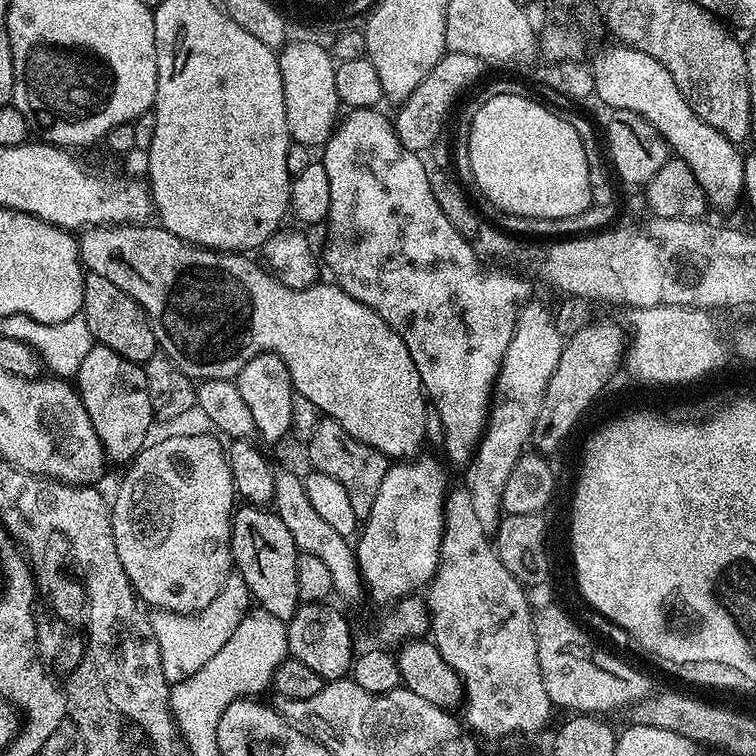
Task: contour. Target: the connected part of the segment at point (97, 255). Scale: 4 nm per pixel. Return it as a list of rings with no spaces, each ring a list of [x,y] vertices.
[[[101,224],[83,229],[78,236],[80,263],[88,272],[102,274],[102,278],[114,282],[114,286],[118,286],[118,290],[126,290],[126,294],[130,294],[130,298],[134,298],[134,302],[138,302],[138,306],[142,306],[142,310],[148,316],[159,351],[171,358],[178,366],[178,370],[182,370],[196,382],[208,379],[232,380],[240,373],[242,366],[246,366],[246,362],[250,362],[250,358],[254,358],[260,352],[273,352],[282,358],[282,362],[286,362],[286,366],[290,370],[293,389],[299,395],[310,398],[310,402],[314,402],[314,406],[318,406],[327,419],[336,420],[354,438],[366,442],[374,450],[378,450],[389,458],[412,458],[421,451],[420,443],[423,442],[424,431],[428,428],[428,412],[430,416],[424,383],[420,380],[418,366],[414,366],[414,358],[410,358],[410,350],[406,350],[406,342],[402,342],[402,338],[398,338],[398,334],[377,312],[370,310],[362,302],[350,298],[350,294],[343,292],[334,282],[327,282],[328,284],[317,282],[311,288],[302,290],[287,288],[282,286],[282,282],[275,280],[267,268],[261,266],[257,261],[256,265],[254,261],[248,260],[252,258],[247,255],[234,252],[215,252],[213,248],[199,248],[197,244],[188,244],[182,238],[170,234],[165,228],[148,227],[134,224]]]

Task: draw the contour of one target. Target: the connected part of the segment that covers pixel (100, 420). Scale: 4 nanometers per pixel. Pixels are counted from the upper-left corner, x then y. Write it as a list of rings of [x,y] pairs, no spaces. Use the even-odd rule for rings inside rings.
[[[93,343],[90,354],[78,366],[74,384],[104,447],[105,457],[111,463],[113,460],[121,466],[127,465],[143,448],[146,430],[154,419],[143,367],[102,344]]]

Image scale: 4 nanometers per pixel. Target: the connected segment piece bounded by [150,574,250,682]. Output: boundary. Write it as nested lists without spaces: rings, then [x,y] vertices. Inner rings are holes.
[[[238,574],[229,575],[222,590],[208,606],[200,612],[185,614],[156,610],[151,613],[154,638],[158,638],[158,648],[162,654],[162,672],[169,682],[185,680],[195,674],[201,666],[206,666],[222,646],[238,630],[238,622],[250,611],[250,597],[244,579]],[[249,604],[249,605],[248,605]]]

